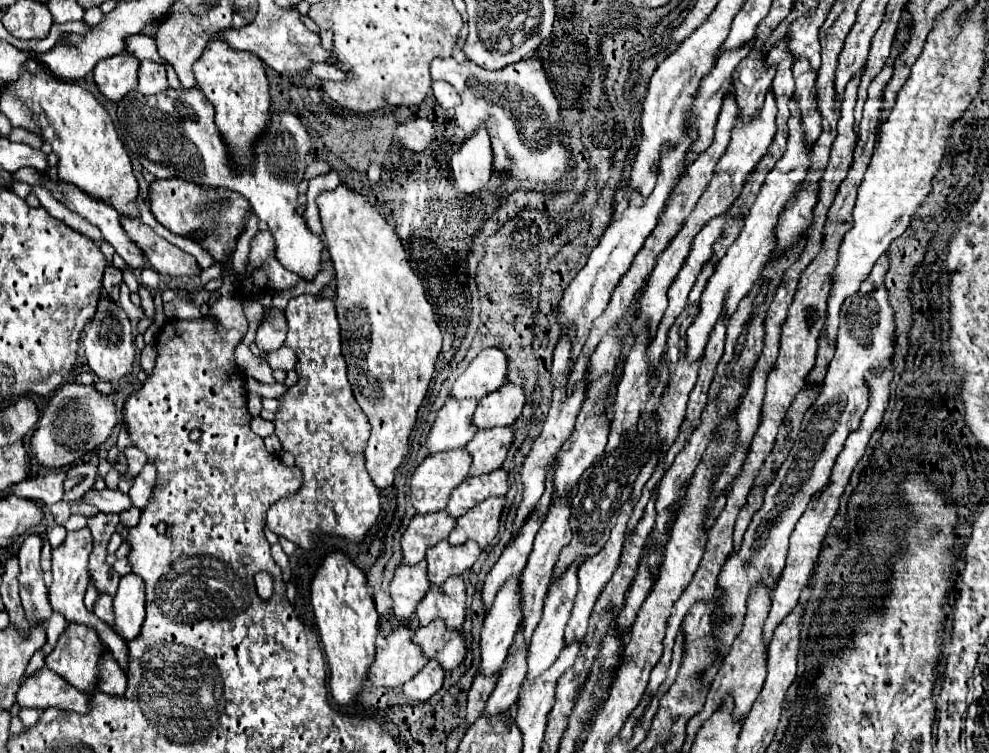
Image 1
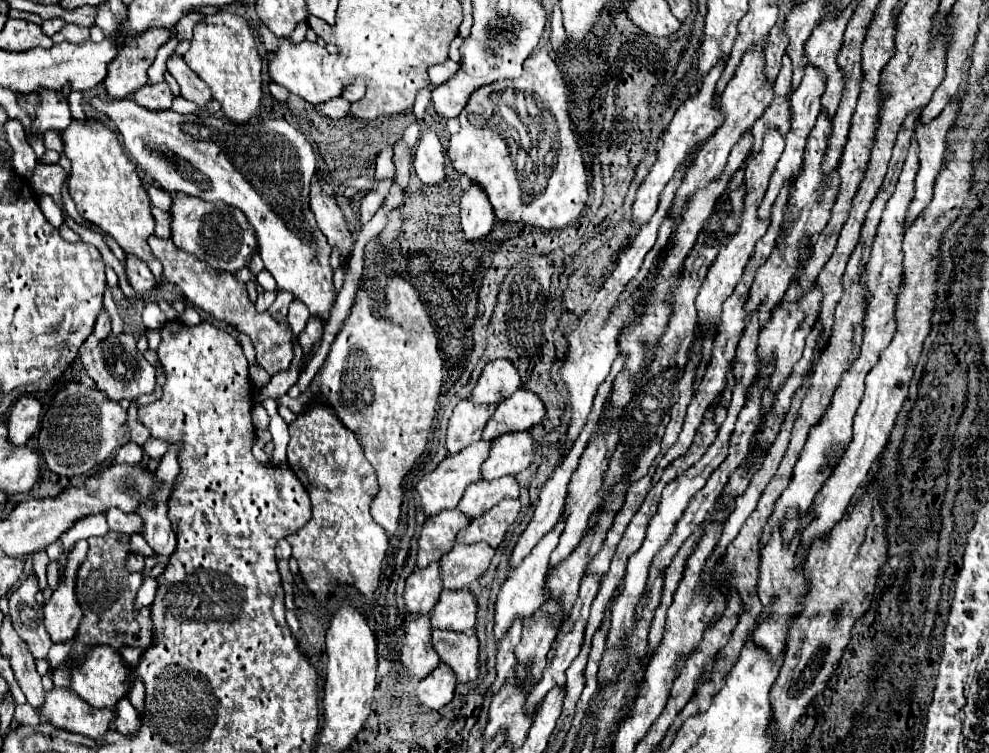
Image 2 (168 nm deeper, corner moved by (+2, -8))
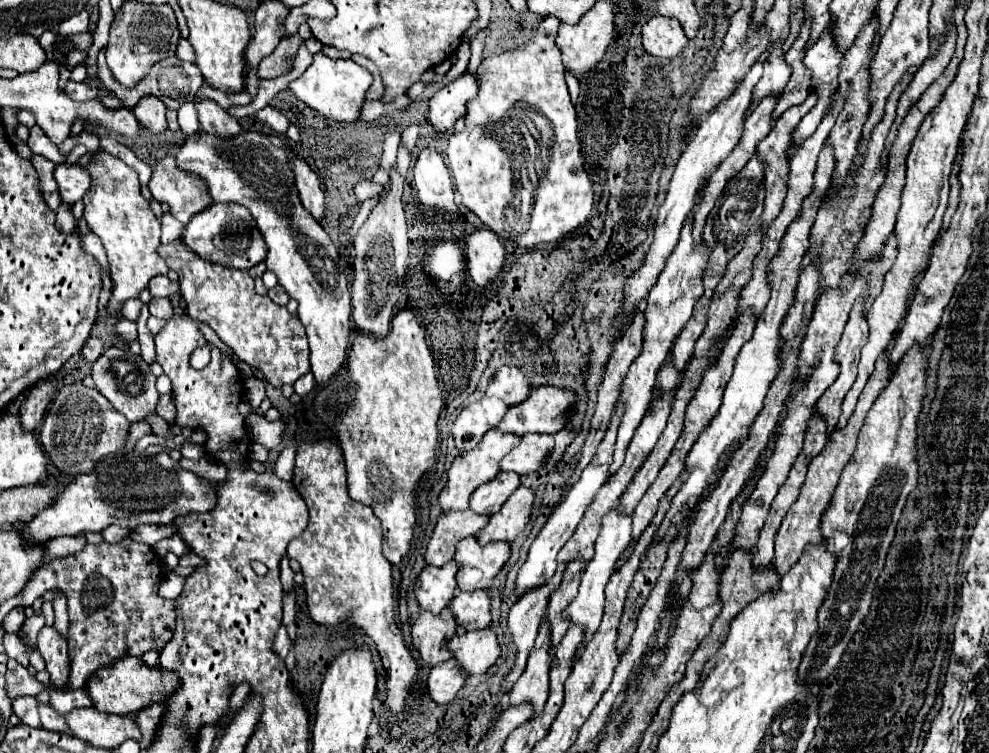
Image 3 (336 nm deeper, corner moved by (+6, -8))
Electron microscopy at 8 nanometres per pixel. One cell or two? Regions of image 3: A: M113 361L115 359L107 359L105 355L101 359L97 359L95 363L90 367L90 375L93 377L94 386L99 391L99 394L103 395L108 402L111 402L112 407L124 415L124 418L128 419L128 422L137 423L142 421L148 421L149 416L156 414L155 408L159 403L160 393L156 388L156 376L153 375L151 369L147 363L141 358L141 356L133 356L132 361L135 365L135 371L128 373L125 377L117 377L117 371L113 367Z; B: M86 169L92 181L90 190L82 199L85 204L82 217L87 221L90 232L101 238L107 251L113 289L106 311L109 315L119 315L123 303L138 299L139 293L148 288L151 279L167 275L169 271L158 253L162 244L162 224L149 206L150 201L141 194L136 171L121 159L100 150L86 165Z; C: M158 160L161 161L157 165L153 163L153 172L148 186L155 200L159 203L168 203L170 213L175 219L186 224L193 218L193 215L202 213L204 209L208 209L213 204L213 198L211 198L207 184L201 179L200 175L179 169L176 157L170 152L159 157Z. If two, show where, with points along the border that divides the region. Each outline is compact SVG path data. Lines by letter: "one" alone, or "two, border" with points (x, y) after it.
A: one
B: one
C: one

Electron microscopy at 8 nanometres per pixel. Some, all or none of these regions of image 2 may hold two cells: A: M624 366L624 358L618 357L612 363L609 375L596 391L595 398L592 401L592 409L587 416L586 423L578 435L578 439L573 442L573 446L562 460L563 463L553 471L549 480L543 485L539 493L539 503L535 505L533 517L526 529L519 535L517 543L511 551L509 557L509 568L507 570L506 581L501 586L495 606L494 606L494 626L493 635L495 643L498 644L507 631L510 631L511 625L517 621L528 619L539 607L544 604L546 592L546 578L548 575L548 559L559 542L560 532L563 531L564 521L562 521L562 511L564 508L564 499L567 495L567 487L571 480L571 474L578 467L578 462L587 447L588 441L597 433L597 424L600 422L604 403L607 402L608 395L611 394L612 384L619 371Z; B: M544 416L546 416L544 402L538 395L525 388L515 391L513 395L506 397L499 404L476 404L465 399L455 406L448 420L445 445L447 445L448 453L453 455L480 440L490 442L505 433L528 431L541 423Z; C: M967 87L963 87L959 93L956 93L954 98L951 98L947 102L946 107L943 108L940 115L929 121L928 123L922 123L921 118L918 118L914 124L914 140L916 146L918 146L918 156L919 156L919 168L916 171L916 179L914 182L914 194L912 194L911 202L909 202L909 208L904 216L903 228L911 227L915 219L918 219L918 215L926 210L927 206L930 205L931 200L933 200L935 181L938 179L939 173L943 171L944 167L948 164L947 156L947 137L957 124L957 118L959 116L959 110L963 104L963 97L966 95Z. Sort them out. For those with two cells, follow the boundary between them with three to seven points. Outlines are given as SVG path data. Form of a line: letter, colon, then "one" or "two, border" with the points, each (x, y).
A: two, border (561, 519), (536, 544), (517, 567), (507, 571)
B: two, border (496, 404), (493, 412), (484, 424), (481, 433), (482, 439)
C: one

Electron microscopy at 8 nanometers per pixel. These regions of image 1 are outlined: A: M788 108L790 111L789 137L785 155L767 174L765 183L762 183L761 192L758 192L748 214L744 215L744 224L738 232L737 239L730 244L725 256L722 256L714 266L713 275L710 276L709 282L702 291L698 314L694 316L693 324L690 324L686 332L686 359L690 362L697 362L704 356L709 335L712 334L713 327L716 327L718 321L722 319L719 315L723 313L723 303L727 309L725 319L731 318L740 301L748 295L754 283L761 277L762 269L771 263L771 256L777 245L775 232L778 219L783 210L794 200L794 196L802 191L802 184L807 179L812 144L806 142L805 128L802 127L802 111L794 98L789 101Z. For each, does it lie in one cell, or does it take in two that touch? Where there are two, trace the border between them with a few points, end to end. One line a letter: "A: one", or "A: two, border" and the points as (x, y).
A: one

